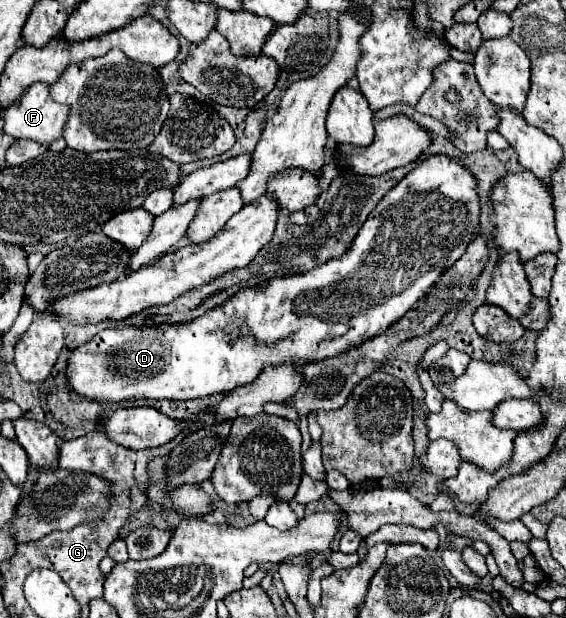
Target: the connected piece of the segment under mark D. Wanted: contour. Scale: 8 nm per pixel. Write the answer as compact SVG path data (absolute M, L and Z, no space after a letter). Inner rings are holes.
M428 156L376 204L356 234L352 248L348 248L344 256L328 260L326 264L298 276L272 278L260 286L244 288L224 302L224 306L206 312L190 324L120 326L102 330L92 342L72 352L66 372L68 384L74 392L90 400L188 400L250 384L258 378L262 368L284 364L286 360L318 362L344 354L348 348L360 346L362 342L388 330L410 308L414 308L416 302L426 296L426 292L430 292L444 270L466 252L474 228L478 226L478 214L480 204L476 194L476 178L464 166L446 156ZM402 250L404 254L410 254L406 262L402 258ZM246 336L252 336L256 346L264 346L266 350L250 350Z

